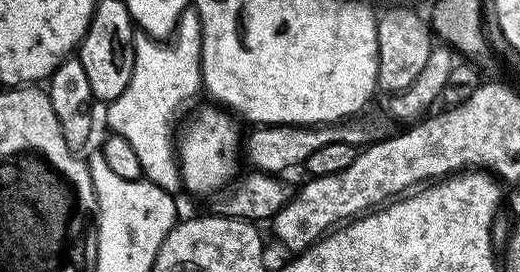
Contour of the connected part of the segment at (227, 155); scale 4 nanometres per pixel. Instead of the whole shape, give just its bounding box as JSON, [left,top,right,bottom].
[179,105,241,197]

